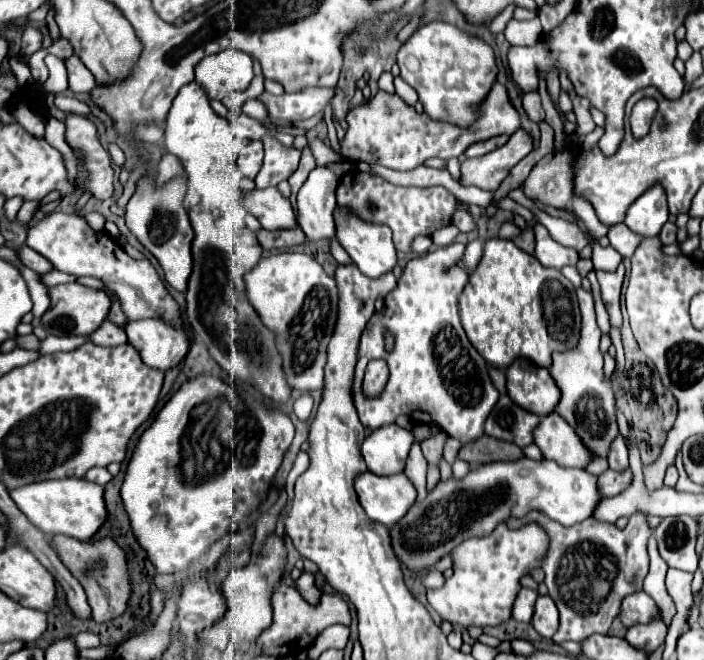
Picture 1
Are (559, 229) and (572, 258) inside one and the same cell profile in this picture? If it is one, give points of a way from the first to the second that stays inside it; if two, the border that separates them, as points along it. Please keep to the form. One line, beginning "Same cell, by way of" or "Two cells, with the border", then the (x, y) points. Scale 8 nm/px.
Two cells, with the border (538, 224), (542, 224), (544, 227), (546, 227), (546, 229), (550, 232), (550, 235), (559, 244), (571, 247), (572, 249), (575, 249), (578, 252)

